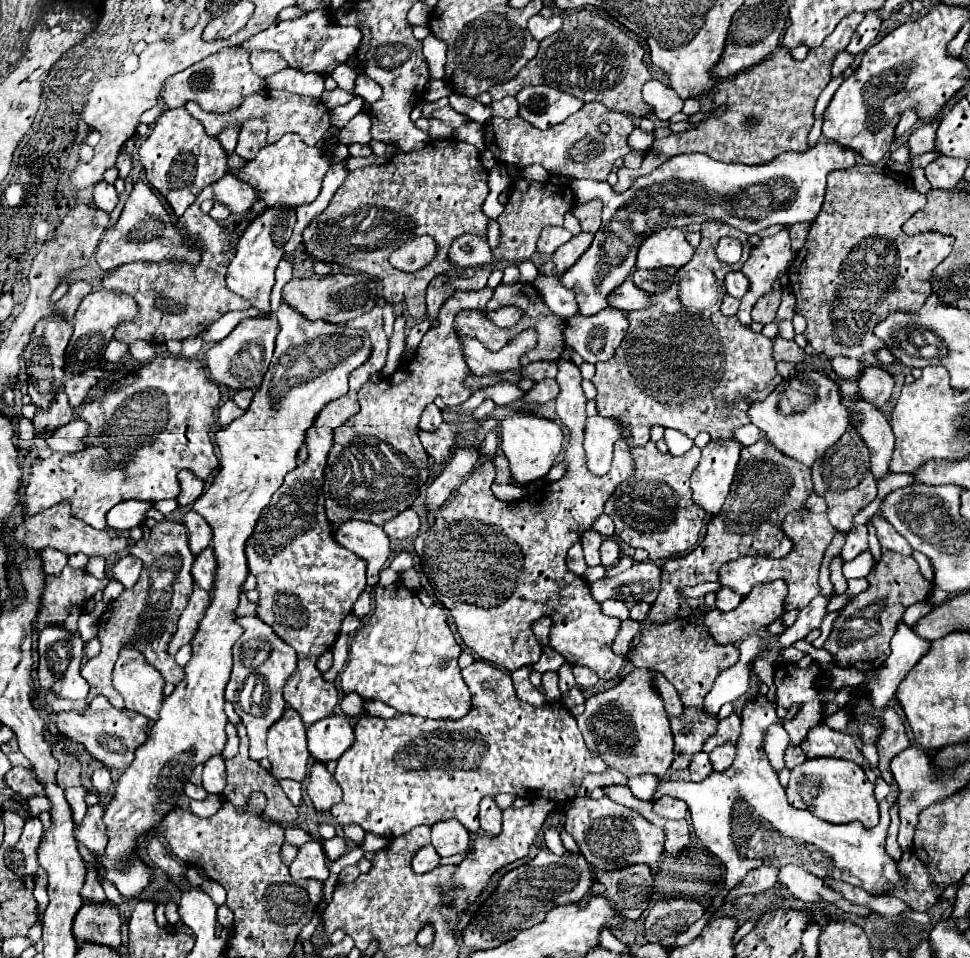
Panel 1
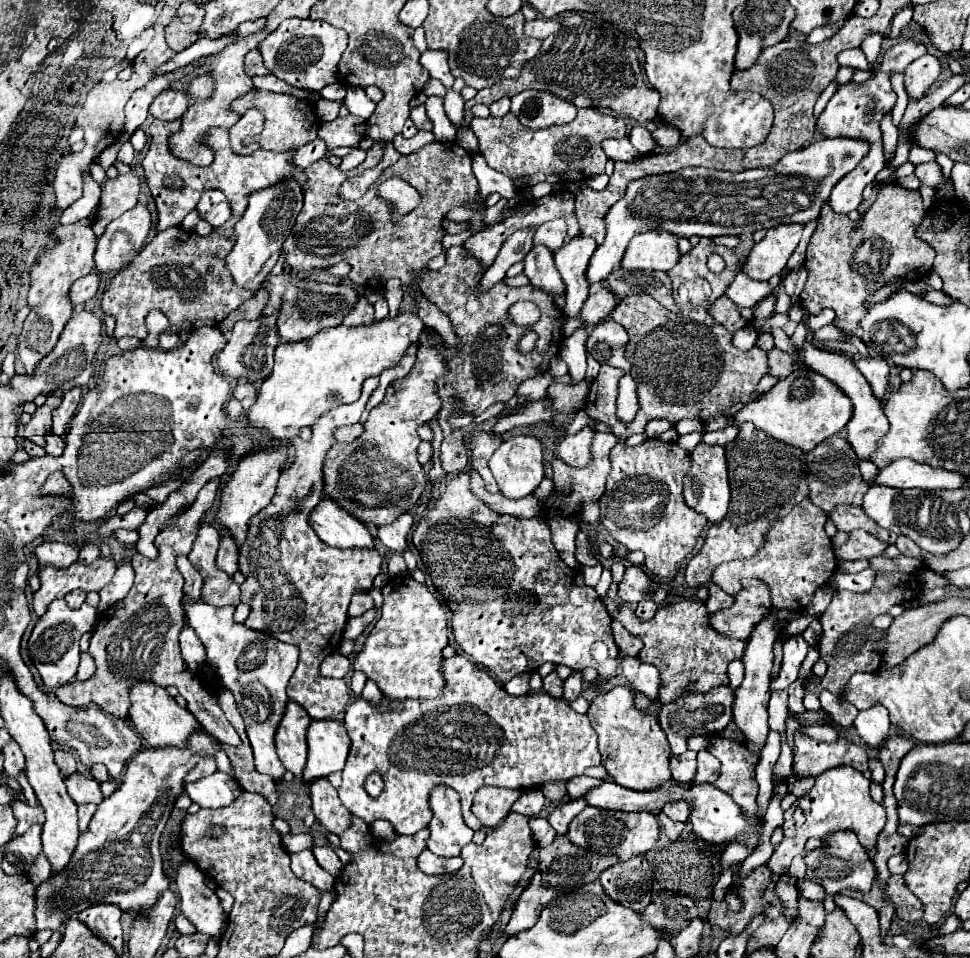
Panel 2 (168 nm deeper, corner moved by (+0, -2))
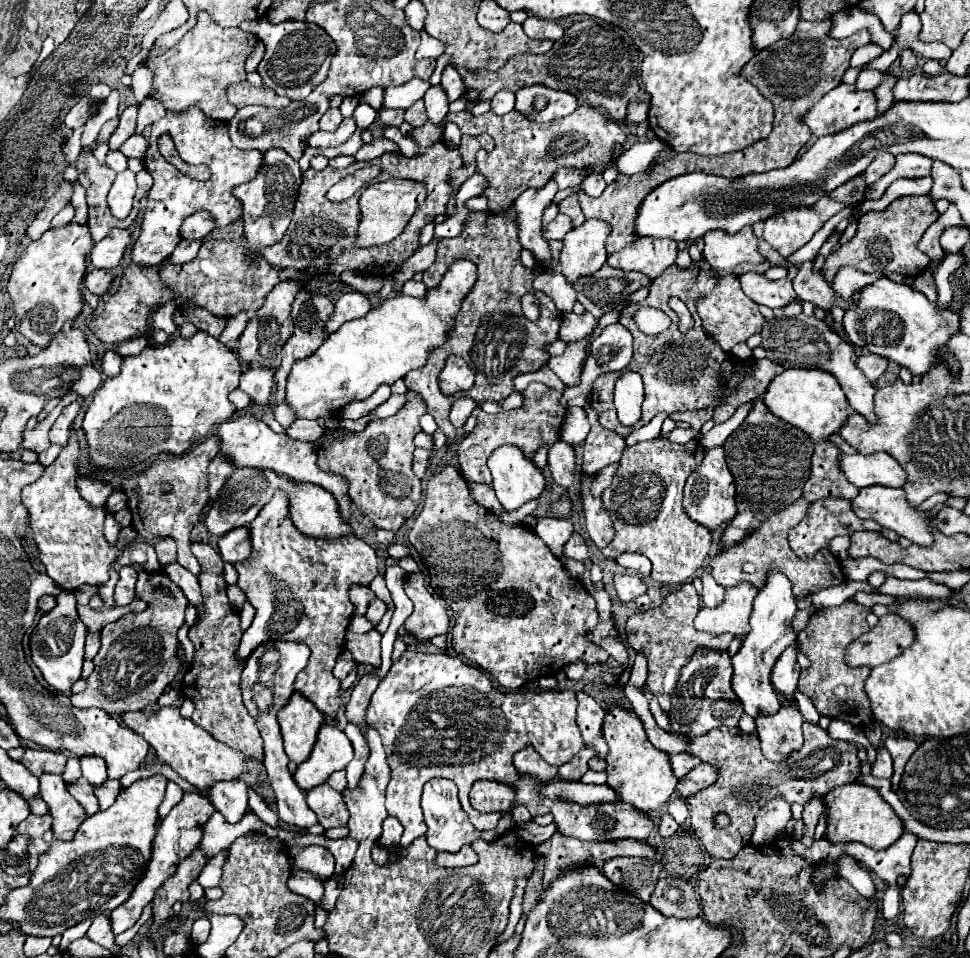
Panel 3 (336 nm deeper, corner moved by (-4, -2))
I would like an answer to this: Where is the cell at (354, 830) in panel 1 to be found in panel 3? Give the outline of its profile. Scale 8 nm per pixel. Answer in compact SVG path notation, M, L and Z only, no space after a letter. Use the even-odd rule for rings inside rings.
M326 783L308 791L306 799L308 799L308 805L312 807L312 811L318 815L318 823L324 829L342 827L348 823L348 809L346 809L342 793L334 791Z

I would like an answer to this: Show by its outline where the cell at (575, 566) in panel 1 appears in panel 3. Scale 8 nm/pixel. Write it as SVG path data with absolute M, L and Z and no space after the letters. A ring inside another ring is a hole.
M546 517L546 519L538 519L536 523L536 535L540 535L540 539L548 545L548 549L560 557L562 555L562 547L566 545L566 541L570 539L574 527L568 519L558 519L558 517Z

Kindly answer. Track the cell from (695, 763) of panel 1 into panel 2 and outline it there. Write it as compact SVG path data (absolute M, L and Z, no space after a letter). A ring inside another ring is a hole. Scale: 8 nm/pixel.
M686 751L680 757L672 757L670 759L670 771L672 771L674 781L690 783L692 777L696 775L696 753L694 751Z

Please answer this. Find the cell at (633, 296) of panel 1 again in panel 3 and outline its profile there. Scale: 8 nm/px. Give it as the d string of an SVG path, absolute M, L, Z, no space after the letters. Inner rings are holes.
M564 313L558 337L560 337L562 341L566 341L566 343L570 343L570 341L580 341L580 339L584 339L588 333L592 333L594 325L596 325L596 319L592 317L592 313L586 313L586 315Z

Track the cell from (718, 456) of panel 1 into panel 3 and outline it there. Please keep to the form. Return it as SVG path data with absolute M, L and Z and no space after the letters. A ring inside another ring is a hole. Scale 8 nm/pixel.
M714 447L706 451L706 457L698 469L694 469L686 481L684 487L684 503L682 503L686 515L692 521L698 521L706 529L714 531L722 523L730 521L736 515L736 487L734 487L734 477L726 465L724 459L724 449Z

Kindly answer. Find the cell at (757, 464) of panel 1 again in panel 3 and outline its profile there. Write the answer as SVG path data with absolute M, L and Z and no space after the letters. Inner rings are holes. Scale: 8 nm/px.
M754 399L752 401L752 409L746 415L744 423L726 439L724 443L724 453L726 453L726 463L728 469L734 475L736 481L736 495L738 495L738 513L736 517L728 523L724 535L722 535L722 543L720 547L728 547L738 543L740 539L748 537L752 533L752 527L758 527L768 515L772 515L774 511L780 511L788 505L792 505L796 499L802 497L802 487L804 481L810 477L810 457L814 453L814 441L800 429L796 429L794 425L790 427L786 421L776 419L776 415L772 415L768 411L768 407L764 405L762 399Z

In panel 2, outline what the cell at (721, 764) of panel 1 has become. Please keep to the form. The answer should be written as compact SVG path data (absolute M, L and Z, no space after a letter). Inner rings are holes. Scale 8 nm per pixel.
M700 751L698 753L698 771L696 777L692 779L692 783L714 783L720 775L720 761L716 761L716 757L712 757L712 753L708 751Z

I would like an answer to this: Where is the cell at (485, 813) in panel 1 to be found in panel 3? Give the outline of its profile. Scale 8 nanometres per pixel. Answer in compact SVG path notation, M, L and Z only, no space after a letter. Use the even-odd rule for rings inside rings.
M476 781L470 789L470 803L482 813L510 811L514 801L514 789L498 781Z

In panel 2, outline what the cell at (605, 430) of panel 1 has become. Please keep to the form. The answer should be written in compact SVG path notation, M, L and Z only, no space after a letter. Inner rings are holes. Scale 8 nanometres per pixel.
M584 427L576 435L568 435L560 443L558 455L572 467L590 465L592 463L592 435L596 435L592 427Z

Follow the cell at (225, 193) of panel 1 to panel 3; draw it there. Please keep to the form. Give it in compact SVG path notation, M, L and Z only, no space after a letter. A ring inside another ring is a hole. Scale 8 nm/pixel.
M200 211L200 213L194 213L184 219L184 223L180 225L180 237L188 239L188 241L204 239L212 231L212 227L214 227L214 223L208 217L208 213Z

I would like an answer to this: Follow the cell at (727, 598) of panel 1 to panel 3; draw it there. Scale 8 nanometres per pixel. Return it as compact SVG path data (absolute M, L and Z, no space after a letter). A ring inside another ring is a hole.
M710 573L702 575L702 583L704 583L704 589L702 589L702 595L700 595L702 605L704 607L716 607L718 603L722 603L724 587L718 585Z

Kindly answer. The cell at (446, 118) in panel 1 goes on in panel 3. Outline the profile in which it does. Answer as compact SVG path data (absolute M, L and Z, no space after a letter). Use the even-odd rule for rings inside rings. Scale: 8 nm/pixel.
M416 101L414 105L410 105L406 111L404 111L404 121L410 123L412 127L420 127L428 121L426 117L426 109L424 109L424 101Z

